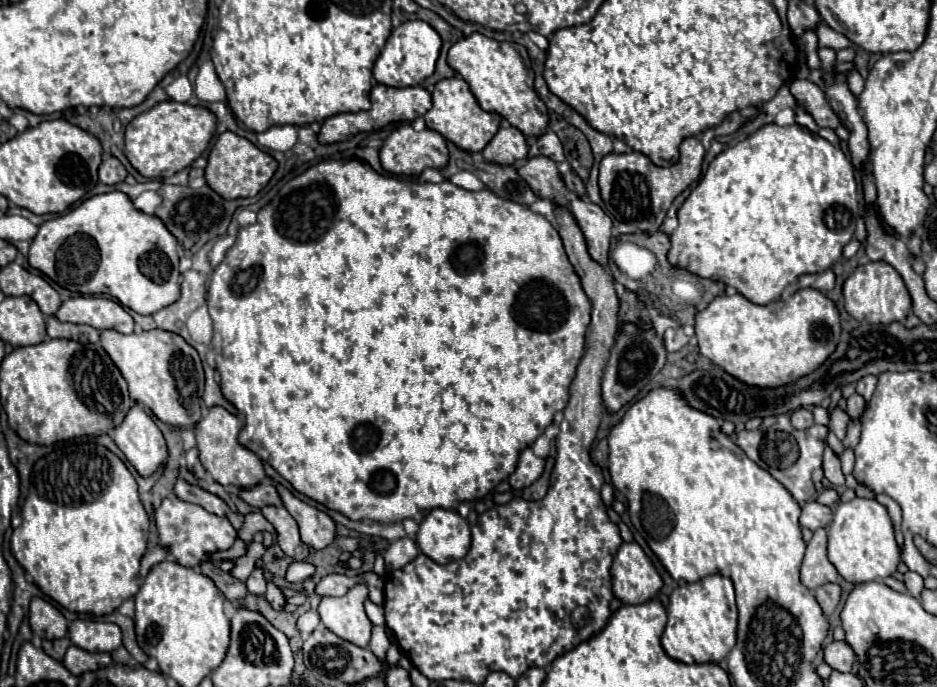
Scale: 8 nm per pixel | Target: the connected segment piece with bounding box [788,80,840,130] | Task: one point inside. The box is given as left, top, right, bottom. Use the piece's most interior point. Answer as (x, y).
(810, 97)

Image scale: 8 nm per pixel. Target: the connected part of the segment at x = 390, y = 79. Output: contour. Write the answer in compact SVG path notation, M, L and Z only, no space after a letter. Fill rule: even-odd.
M410 20L400 24L392 30L384 50L380 52L374 64L374 78L378 84L406 88L406 86L420 86L426 78L430 78L436 70L436 60L440 56L442 40L438 32L422 20Z

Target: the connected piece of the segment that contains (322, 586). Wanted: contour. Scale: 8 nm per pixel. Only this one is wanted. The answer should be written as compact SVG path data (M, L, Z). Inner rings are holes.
M326 576L318 582L316 586L316 594L324 596L324 594L346 594L356 582L352 578L346 576Z

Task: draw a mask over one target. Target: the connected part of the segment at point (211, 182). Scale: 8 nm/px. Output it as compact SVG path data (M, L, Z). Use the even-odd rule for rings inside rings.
M224 132L218 136L216 144L210 150L204 178L206 184L226 200L246 198L246 196L256 196L270 182L270 178L276 172L276 166L278 162L270 154L262 152L246 138L240 138L234 132Z

